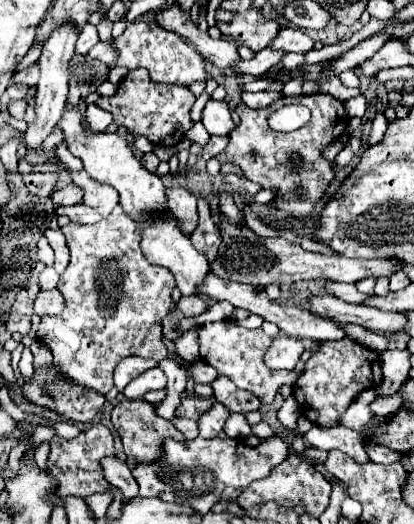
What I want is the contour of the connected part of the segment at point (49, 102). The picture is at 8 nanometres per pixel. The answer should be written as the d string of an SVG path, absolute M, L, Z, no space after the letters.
M61 25L53 31L49 41L43 45L41 57L39 57L39 67L41 67L41 79L37 83L37 97L35 97L35 121L27 125L25 131L25 149L27 151L37 151L41 149L43 141L49 137L49 133L57 127L57 119L67 109L67 85L69 85L69 61L75 53L75 43L77 43L79 31L73 25Z

